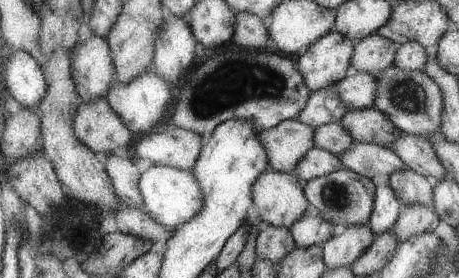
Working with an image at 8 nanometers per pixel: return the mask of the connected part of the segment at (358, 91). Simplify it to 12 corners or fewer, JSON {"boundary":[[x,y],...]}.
{"boundary":[[349,73],[332,85],[347,109],[374,108],[378,78]]}

